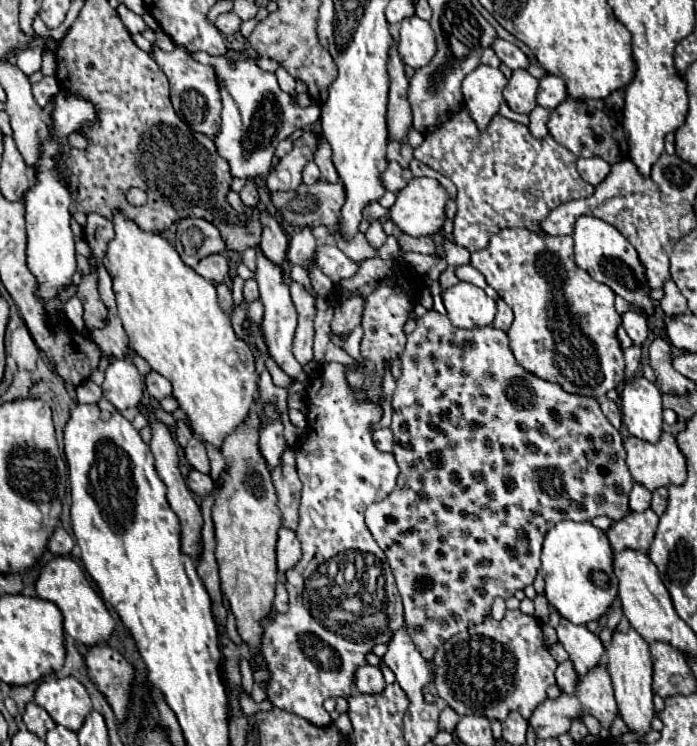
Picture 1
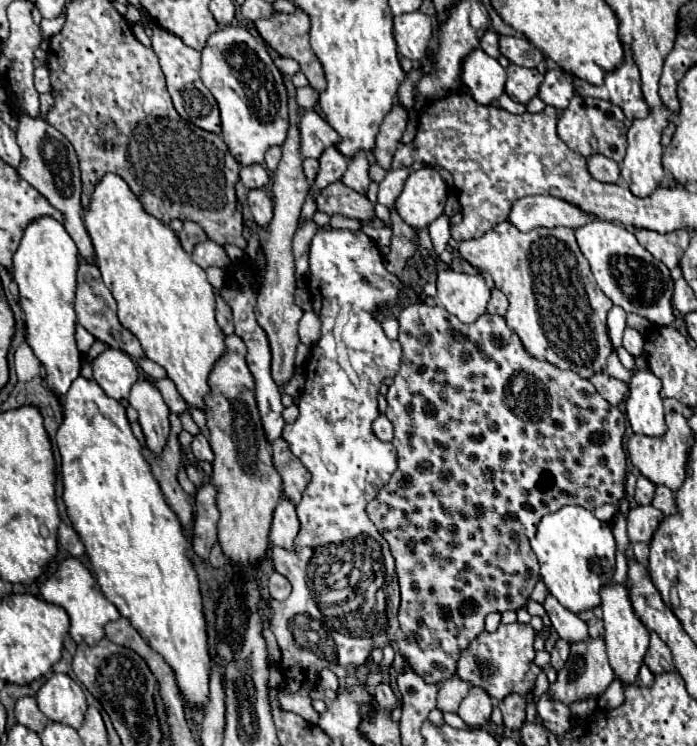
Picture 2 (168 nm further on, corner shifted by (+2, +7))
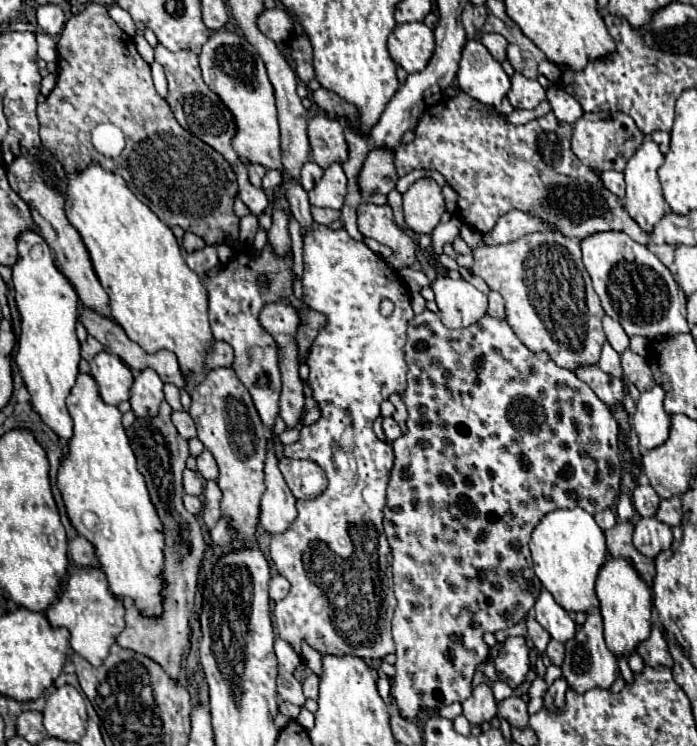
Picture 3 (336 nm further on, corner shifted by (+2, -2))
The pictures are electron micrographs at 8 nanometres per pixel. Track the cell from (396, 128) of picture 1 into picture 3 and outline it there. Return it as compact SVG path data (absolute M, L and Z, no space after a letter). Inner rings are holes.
M375 148L365 158L359 172L359 190L363 196L369 194L389 194L397 184L397 174L393 166L393 152Z

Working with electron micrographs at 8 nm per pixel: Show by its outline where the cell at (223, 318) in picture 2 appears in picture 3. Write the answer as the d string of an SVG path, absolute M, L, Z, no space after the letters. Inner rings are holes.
M213 342L205 352L205 368L229 368L233 364L233 348L227 342Z

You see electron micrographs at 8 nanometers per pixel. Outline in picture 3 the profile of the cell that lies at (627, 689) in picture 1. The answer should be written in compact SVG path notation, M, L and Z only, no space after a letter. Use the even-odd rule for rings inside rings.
M609 554L605 566L601 566L595 582L597 598L601 602L601 614L605 620L605 642L609 650L617 656L629 656L641 640L649 636L651 630L651 592L641 574L635 570L629 558L615 558Z

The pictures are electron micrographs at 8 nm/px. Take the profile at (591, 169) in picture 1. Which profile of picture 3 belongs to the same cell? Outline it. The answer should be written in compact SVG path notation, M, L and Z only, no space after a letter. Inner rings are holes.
M615 170L601 172L601 180L603 180L605 188L611 190L613 194L617 194L619 198L625 196L625 180L623 180L623 174L621 172L615 172Z

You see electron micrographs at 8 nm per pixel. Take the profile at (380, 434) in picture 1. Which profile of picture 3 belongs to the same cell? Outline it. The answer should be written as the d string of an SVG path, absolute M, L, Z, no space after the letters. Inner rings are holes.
M391 416L383 418L383 430L385 430L385 436L387 436L389 442L393 442L393 440L397 440L401 436L401 428L399 428L399 424Z

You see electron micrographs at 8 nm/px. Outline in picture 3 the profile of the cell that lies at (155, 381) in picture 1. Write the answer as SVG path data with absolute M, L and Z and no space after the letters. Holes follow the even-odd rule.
M173 412L173 424L185 440L191 440L197 436L195 434L195 422L191 420L191 416L187 412Z

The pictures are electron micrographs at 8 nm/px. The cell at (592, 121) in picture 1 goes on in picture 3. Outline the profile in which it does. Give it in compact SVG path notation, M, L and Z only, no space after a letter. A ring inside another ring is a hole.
M587 112L573 126L575 128L573 128L571 148L575 156L585 166L597 172L605 172L605 170L623 172L627 160L637 152L637 146L641 146L641 142L645 140L645 134L637 130L633 118L629 118L625 112Z

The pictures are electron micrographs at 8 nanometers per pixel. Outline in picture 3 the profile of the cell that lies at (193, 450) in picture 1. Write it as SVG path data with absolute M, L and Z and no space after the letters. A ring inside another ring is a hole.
M203 450L203 454L197 458L197 470L205 480L217 480L217 462L215 458L209 454L209 450Z

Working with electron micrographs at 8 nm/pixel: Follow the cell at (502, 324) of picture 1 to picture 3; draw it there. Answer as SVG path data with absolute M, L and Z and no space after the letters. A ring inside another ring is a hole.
M489 292L489 308L487 314L493 318L505 318L505 308L503 308L503 298L499 292Z

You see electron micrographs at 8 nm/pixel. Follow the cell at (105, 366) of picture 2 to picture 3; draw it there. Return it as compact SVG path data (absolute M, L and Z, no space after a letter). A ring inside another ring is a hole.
M99 352L91 360L91 374L99 386L103 402L117 406L129 398L129 388L133 384L133 374L129 366L111 352Z

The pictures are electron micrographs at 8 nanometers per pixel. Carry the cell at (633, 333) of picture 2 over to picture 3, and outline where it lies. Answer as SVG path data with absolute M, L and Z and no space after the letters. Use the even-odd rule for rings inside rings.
M629 348L621 354L621 368L623 368L625 378L631 384L635 384L639 392L645 392L645 390L649 390L649 388L655 386L655 378L653 378L653 372L651 372L647 360L641 358L641 356L637 356Z

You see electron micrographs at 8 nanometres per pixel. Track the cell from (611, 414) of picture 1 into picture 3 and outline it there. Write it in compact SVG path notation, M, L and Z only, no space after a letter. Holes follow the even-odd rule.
M577 366L577 378L583 380L605 404L621 404L623 402L623 386L621 380L603 372L599 366Z

